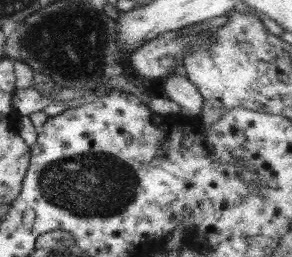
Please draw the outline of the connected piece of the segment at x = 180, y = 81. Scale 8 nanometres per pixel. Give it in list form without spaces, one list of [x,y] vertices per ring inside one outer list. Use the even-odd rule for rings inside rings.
[[[175,73],[164,80],[162,94],[178,103],[180,113],[185,116],[197,116],[200,113],[204,99],[200,90],[185,76]]]

